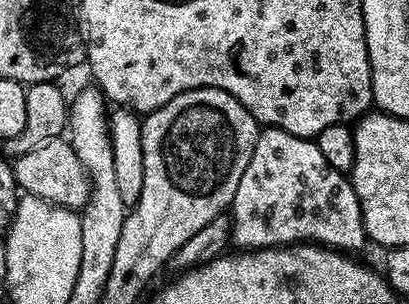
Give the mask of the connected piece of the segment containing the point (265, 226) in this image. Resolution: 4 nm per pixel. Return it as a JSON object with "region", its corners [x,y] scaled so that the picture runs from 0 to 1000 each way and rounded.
{"region":[[[653,414],[633,428],[626,490],[616,490],[616,530],[606,530],[606,556],[597,556],[587,609],[577,609],[562,783],[575,816],[604,826],[763,799],[839,832],[875,832],[866,826],[900,799],[880,661],[853,586],[839,566],[812,556],[802,530],[792,530],[792,503],[782,503],[768,457],[724,451],[714,438],[694,438],[694,424],[682,418]]]}

